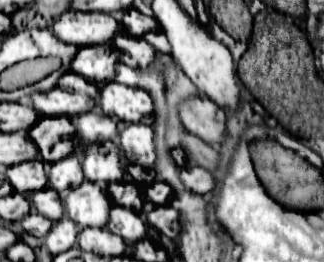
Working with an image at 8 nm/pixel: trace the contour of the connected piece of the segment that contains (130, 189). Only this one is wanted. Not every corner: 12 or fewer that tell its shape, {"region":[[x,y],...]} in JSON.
{"region":[[112,183],[108,193],[116,205],[140,211],[144,197],[134,183]]}

